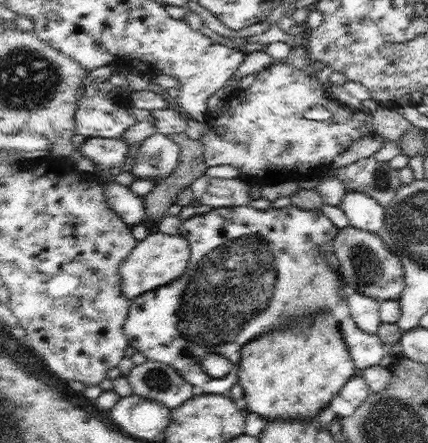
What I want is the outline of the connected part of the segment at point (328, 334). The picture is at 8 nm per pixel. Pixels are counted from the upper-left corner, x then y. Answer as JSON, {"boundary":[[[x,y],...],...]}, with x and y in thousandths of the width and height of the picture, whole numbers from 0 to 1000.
{"boundary":[[[762,702],[748,713],[729,713],[715,727],[696,727],[678,740],[631,749],[626,758],[591,767],[570,786],[563,817],[561,867],[575,876],[575,898],[584,930],[603,930],[626,948],[738,944],[752,926],[771,919],[806,871],[822,858],[836,831],[818,790],[811,763],[799,754],[799,729],[780,716],[780,704]]]}

